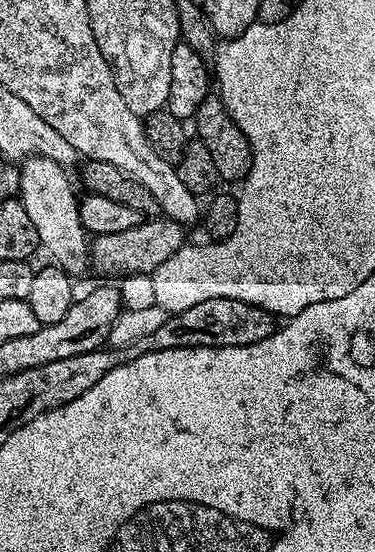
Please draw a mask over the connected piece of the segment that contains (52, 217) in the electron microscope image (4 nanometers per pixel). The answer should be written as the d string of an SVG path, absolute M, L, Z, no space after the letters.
M30 156L23 160L20 165L21 172L17 174L17 194L20 202L25 204L25 212L29 215L29 220L37 229L40 247L47 250L54 265L62 268L66 274L78 276L87 268L87 233L81 224L78 195L74 194L73 188L66 176L68 174L64 167L58 166L55 161L49 160L48 157Z

